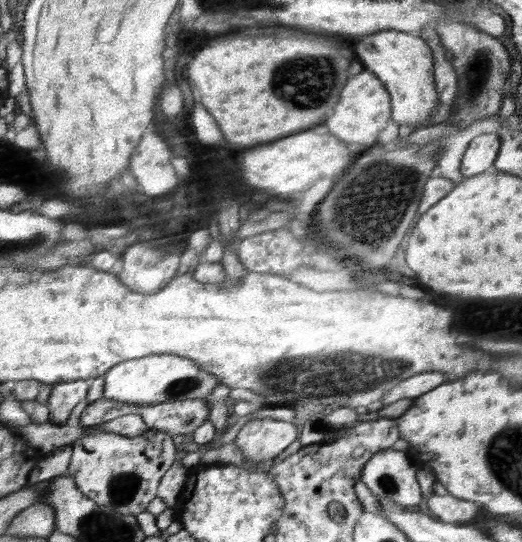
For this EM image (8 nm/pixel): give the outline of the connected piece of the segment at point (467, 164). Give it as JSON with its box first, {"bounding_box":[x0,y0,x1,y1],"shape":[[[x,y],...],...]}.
{"bounding_box":[460,133,501,178],"shape":[[[498,133],[482,134],[475,137],[466,148],[460,162],[460,171],[464,178],[469,178],[487,171],[495,162],[501,146]]]}

